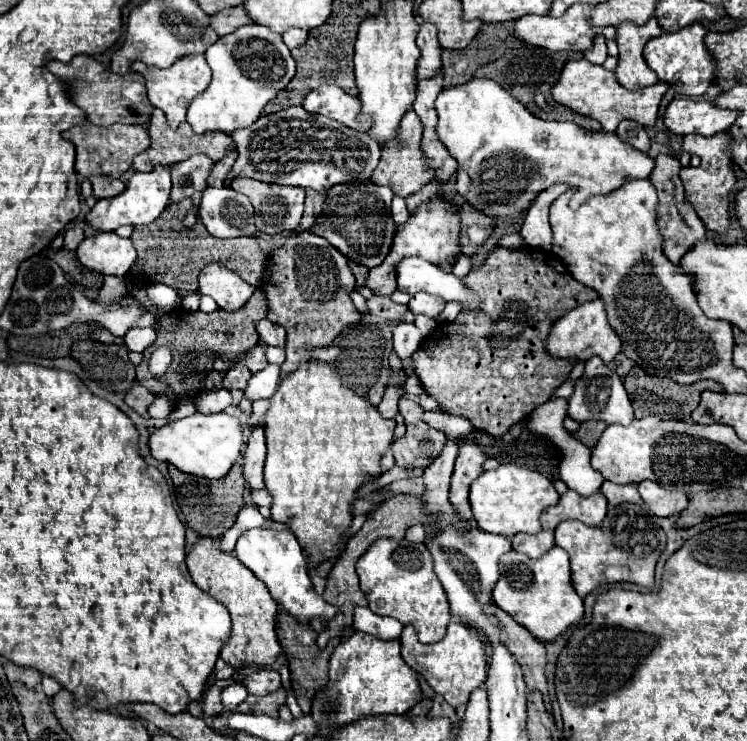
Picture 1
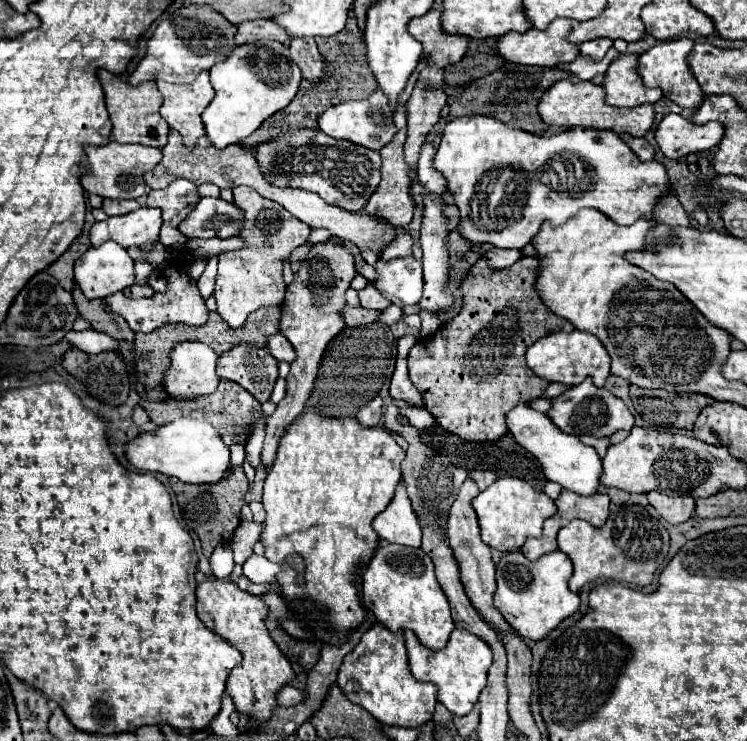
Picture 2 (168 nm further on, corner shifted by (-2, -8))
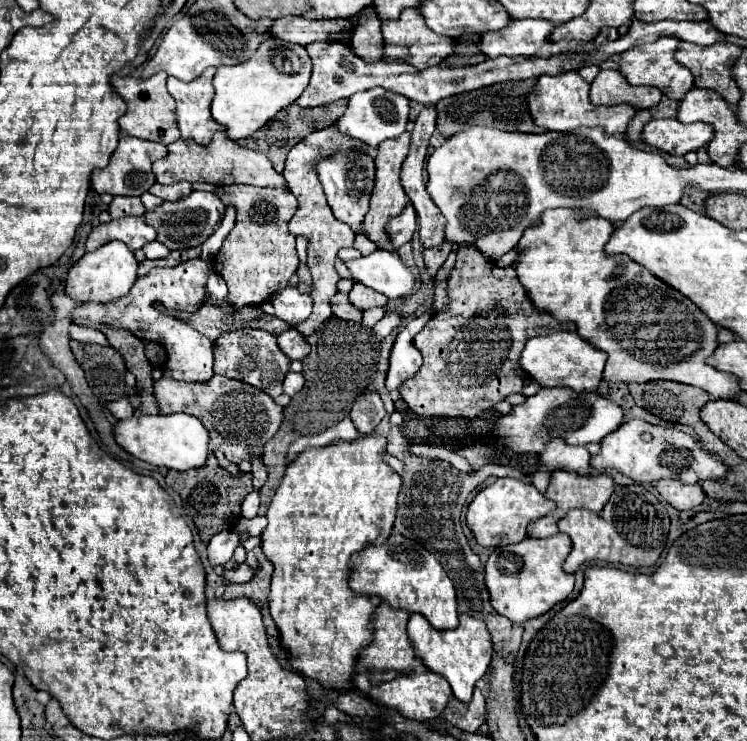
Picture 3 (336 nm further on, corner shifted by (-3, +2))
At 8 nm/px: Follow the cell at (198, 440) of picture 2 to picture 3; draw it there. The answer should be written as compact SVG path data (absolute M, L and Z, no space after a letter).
M157 414L157 416L133 416L121 420L113 426L115 442L133 454L135 458L149 462L159 468L173 470L191 470L205 464L209 454L209 432L205 426L191 414Z

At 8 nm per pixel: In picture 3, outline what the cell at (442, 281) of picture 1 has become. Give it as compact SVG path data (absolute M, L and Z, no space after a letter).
M375 250L369 256L347 260L345 266L351 272L351 280L359 282L387 298L401 298L413 292L415 278L401 260L399 254L387 250Z

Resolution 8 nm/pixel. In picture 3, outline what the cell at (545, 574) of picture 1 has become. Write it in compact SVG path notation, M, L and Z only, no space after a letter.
M561 532L551 538L543 538L543 540L525 538L523 542L495 548L485 564L485 586L489 590L493 608L499 614L507 616L511 622L525 624L529 618L537 618L545 614L549 608L553 608L557 602L563 602L573 592L573 574L567 574L563 570L563 562L569 552L571 552L571 538Z

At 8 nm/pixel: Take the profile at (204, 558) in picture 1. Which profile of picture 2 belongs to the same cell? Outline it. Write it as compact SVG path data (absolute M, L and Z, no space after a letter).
M208 576L208 580L198 584L196 598L198 598L198 606L196 606L198 618L210 630L226 638L230 644L234 644L242 654L242 664L236 666L236 670L232 670L226 682L226 690L232 696L236 710L246 712L256 720L270 718L276 706L274 696L286 682L294 678L294 670L290 668L288 658L284 658L284 654L280 652L280 648L274 644L274 640L266 630L268 606L260 596L240 590L236 582L216 576Z

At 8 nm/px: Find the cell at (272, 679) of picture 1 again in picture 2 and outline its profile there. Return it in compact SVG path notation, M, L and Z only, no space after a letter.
M284 686L278 692L278 696L276 696L276 704L278 706L294 706L298 702L302 702L302 692L296 690L296 688L292 688L292 686Z

